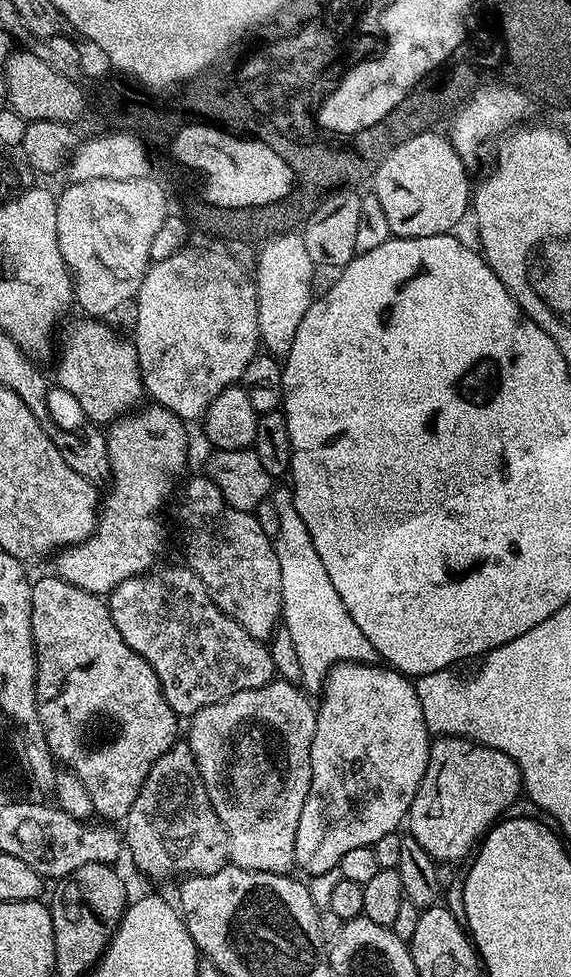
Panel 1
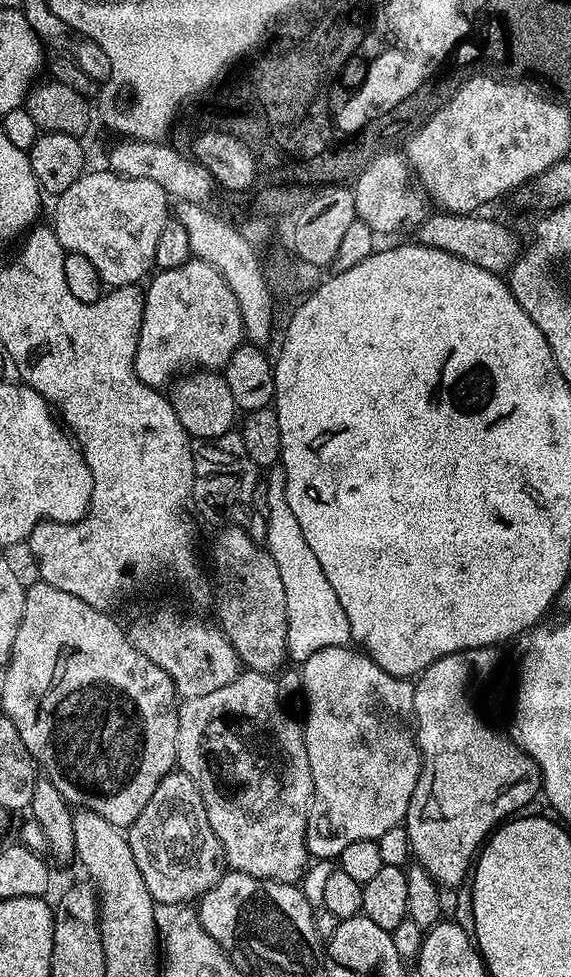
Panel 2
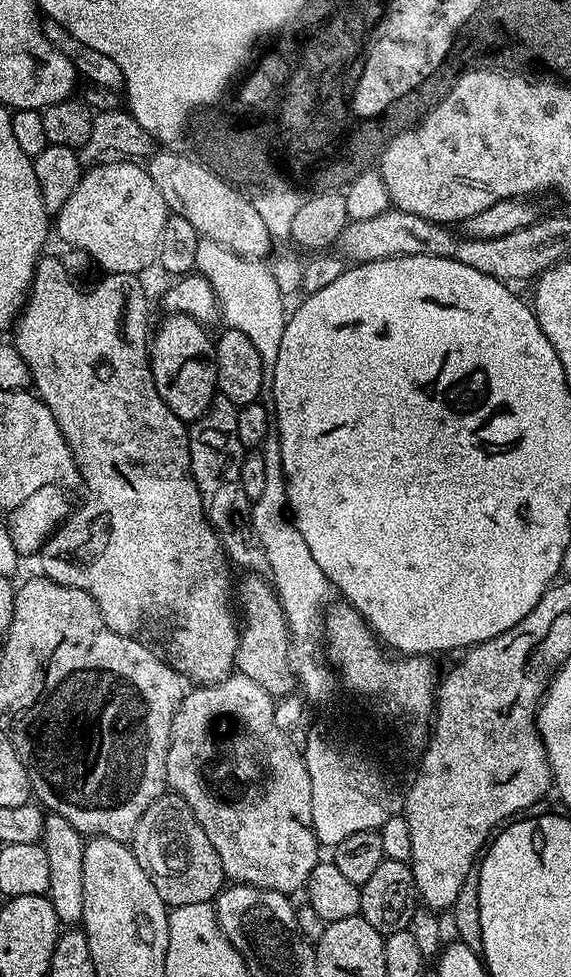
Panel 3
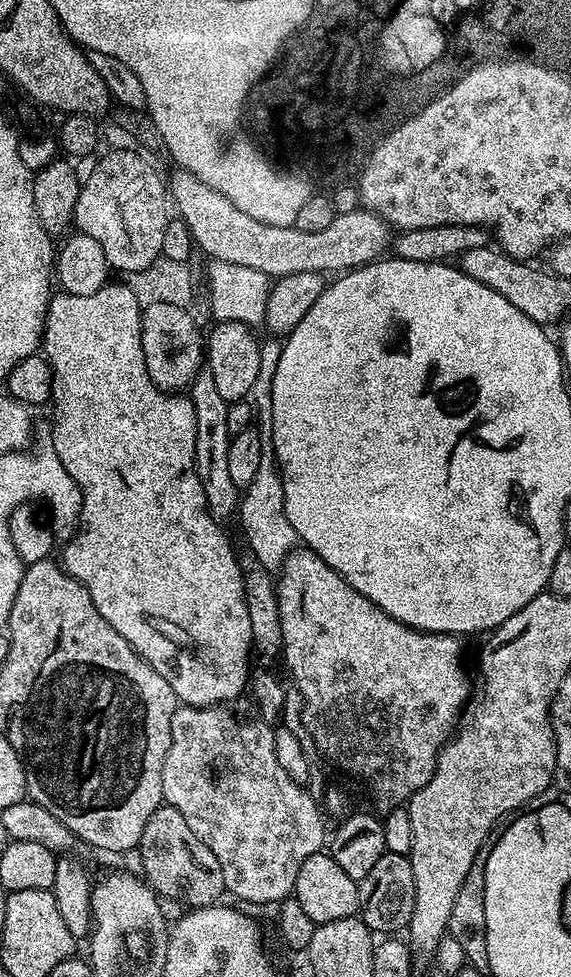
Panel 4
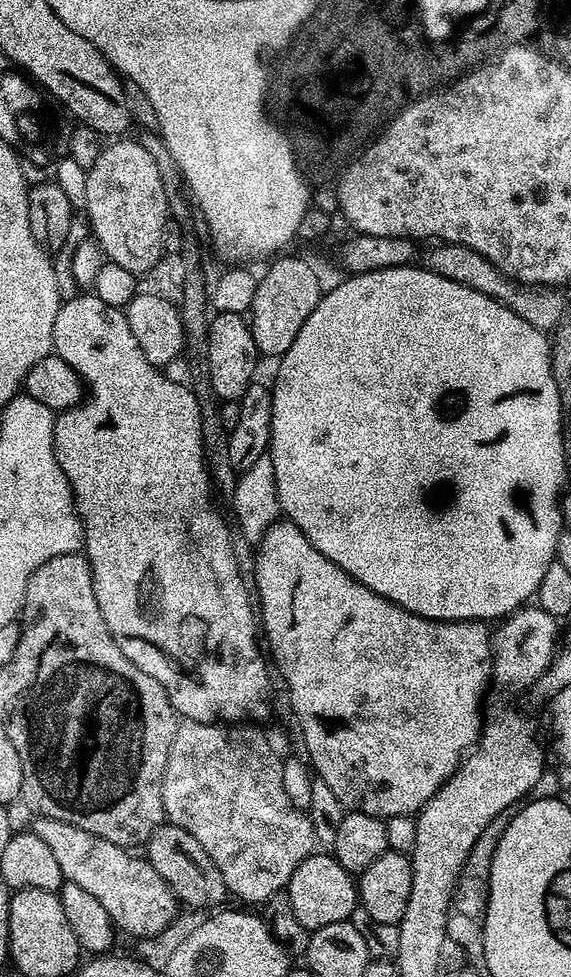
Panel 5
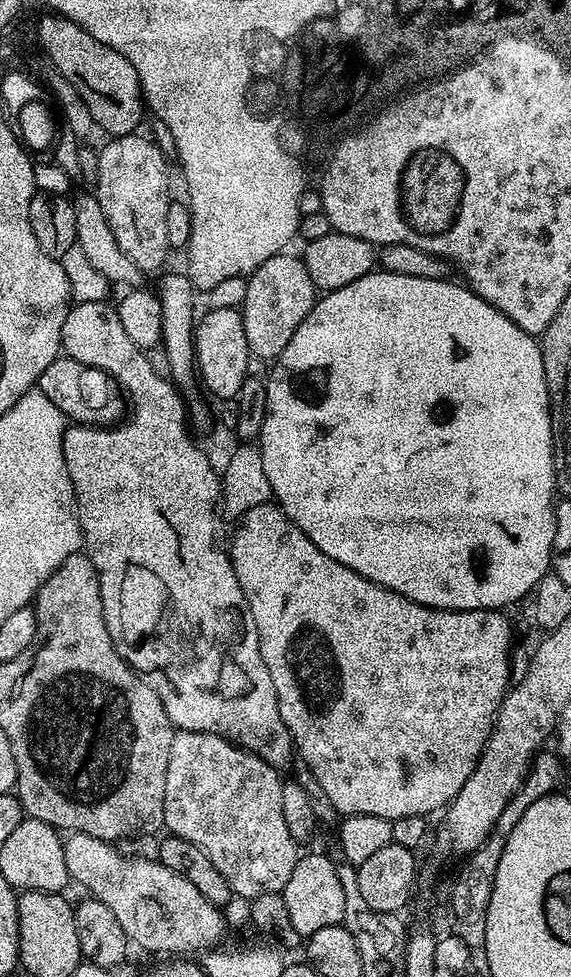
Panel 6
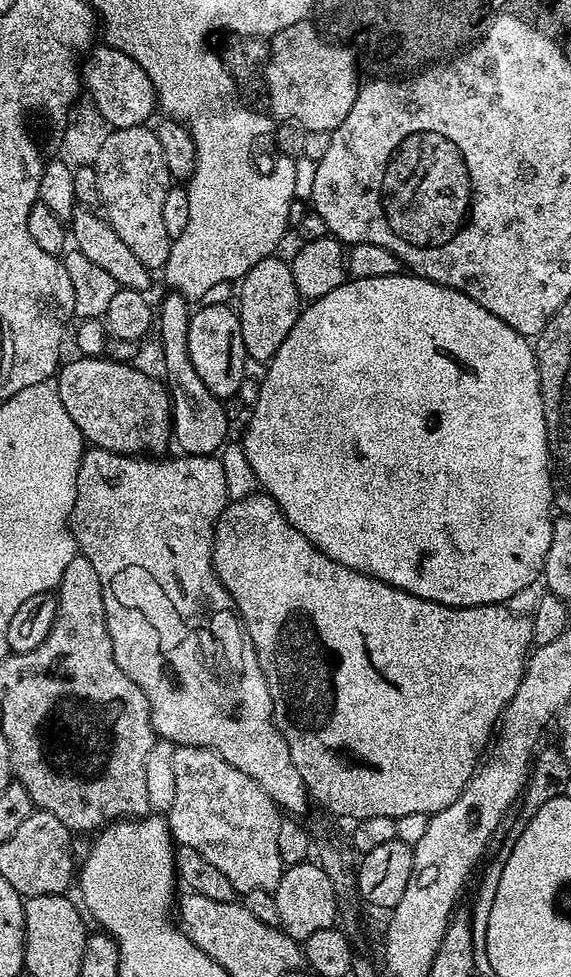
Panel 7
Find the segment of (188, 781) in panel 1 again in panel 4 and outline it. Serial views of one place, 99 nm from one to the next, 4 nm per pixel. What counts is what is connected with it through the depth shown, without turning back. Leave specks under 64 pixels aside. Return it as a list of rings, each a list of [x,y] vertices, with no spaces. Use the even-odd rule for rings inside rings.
[[[161,806],[158,810],[154,810],[154,814],[150,814],[150,818],[146,822],[146,830],[142,830],[142,838],[138,845],[139,852],[140,864],[144,867],[143,879],[147,880],[148,885],[156,891],[156,895],[165,901],[177,900],[178,903],[185,904],[183,906],[185,909],[191,910],[211,908],[221,899],[220,895],[225,895],[222,866],[218,866],[218,858],[214,858],[210,846],[206,846],[206,842],[202,842],[202,838],[198,838],[198,834],[194,834],[194,830],[190,830],[186,818],[182,818],[182,814],[178,814],[178,810]]]

